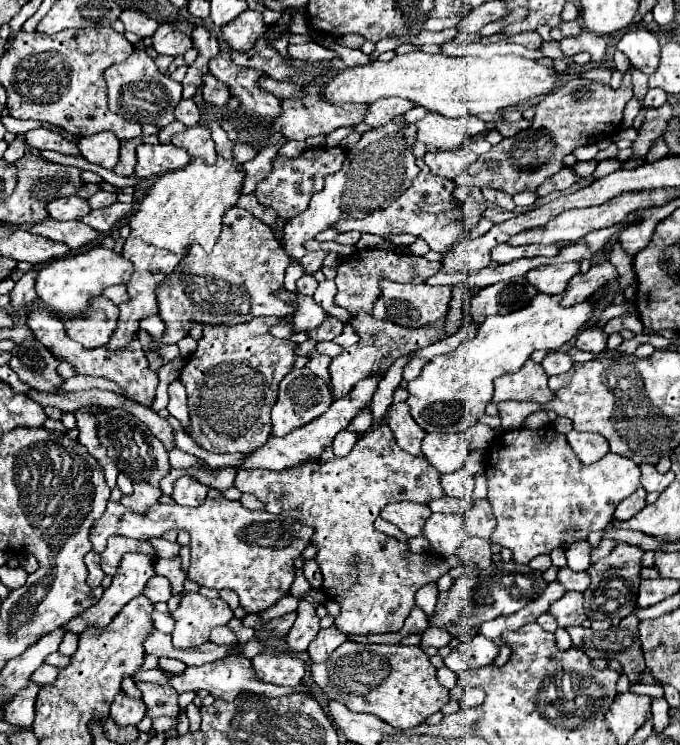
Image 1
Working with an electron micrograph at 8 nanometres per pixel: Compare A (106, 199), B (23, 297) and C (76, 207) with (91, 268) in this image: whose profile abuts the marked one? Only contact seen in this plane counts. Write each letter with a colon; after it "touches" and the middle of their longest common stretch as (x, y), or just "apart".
A: apart
B: touches (35, 287)
C: apart

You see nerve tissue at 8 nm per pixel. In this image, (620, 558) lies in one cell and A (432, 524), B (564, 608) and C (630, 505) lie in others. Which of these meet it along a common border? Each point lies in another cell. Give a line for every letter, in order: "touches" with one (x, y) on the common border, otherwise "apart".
A: apart
B: touches (583, 606)
C: apart

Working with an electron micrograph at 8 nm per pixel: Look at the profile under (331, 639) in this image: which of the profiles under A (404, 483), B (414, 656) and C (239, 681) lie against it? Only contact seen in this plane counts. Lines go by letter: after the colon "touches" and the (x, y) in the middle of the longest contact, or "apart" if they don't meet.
A: touches (340, 631)
B: touches (327, 658)
C: apart

